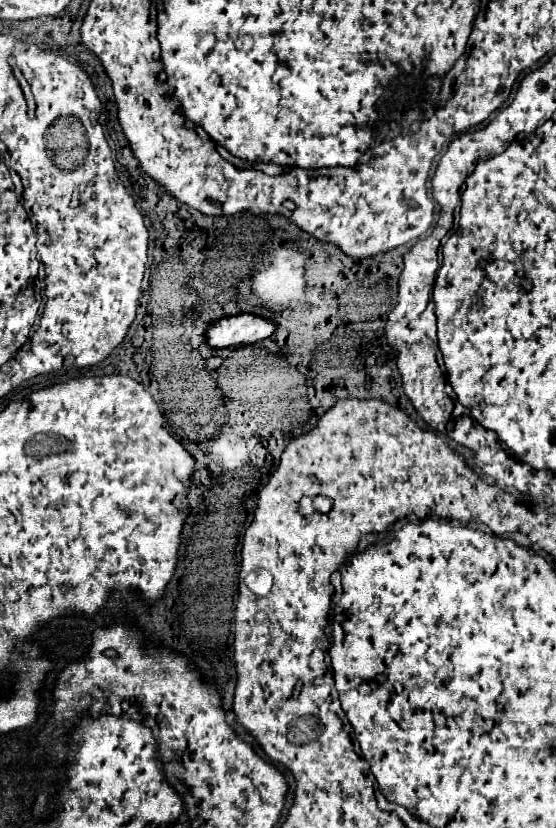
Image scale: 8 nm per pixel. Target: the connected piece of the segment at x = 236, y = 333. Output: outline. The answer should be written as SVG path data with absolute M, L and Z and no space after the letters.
M237 314L231 318L221 318L207 330L207 342L213 348L227 346L247 346L269 338L277 324L259 314Z

